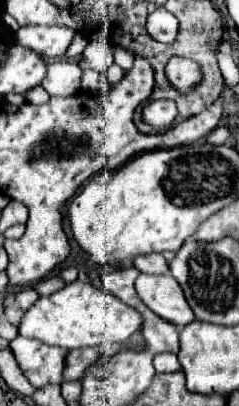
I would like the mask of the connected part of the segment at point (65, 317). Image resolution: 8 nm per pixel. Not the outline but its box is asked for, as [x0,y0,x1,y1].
[18,281,142,349]

